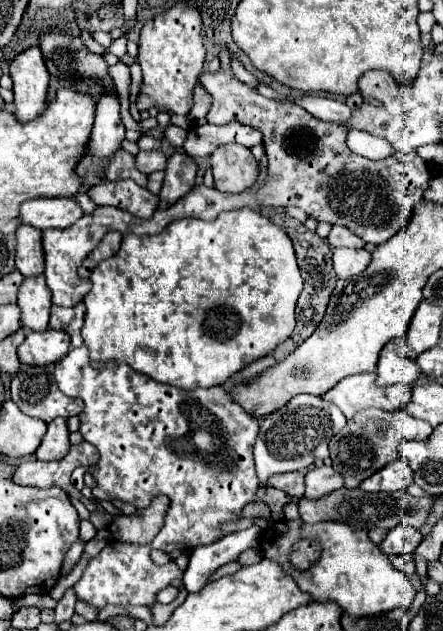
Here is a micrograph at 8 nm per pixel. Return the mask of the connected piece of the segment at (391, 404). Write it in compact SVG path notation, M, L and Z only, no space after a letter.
M354 374L336 388L328 390L322 398L328 402L338 404L338 408L344 412L344 416L350 420L356 412L364 408L380 408L380 410L398 410L404 408L410 400L412 386L408 384L394 384L394 386L378 386L376 374Z

